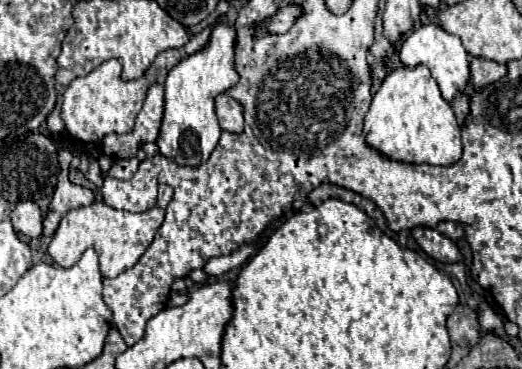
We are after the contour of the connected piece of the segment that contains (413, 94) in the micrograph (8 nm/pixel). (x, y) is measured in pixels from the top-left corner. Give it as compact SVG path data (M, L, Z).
M401 67L385 77L365 115L365 141L391 161L453 165L461 159L461 129L429 69Z

